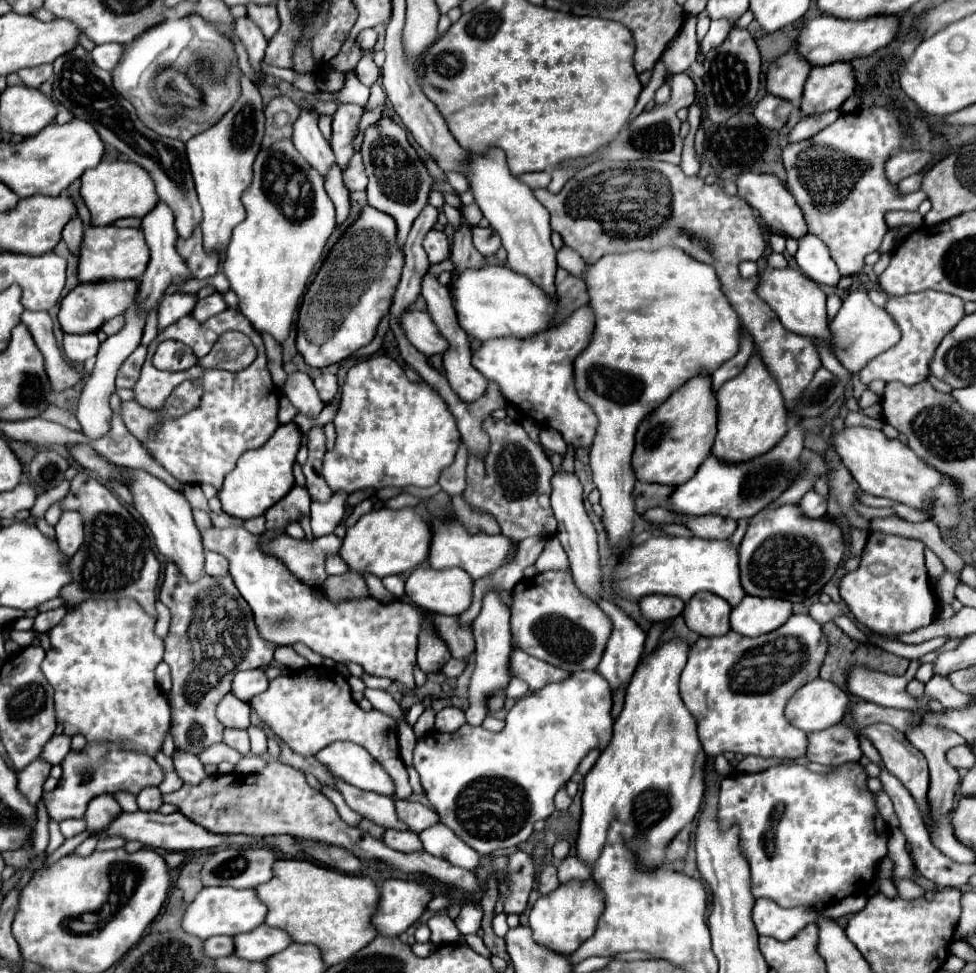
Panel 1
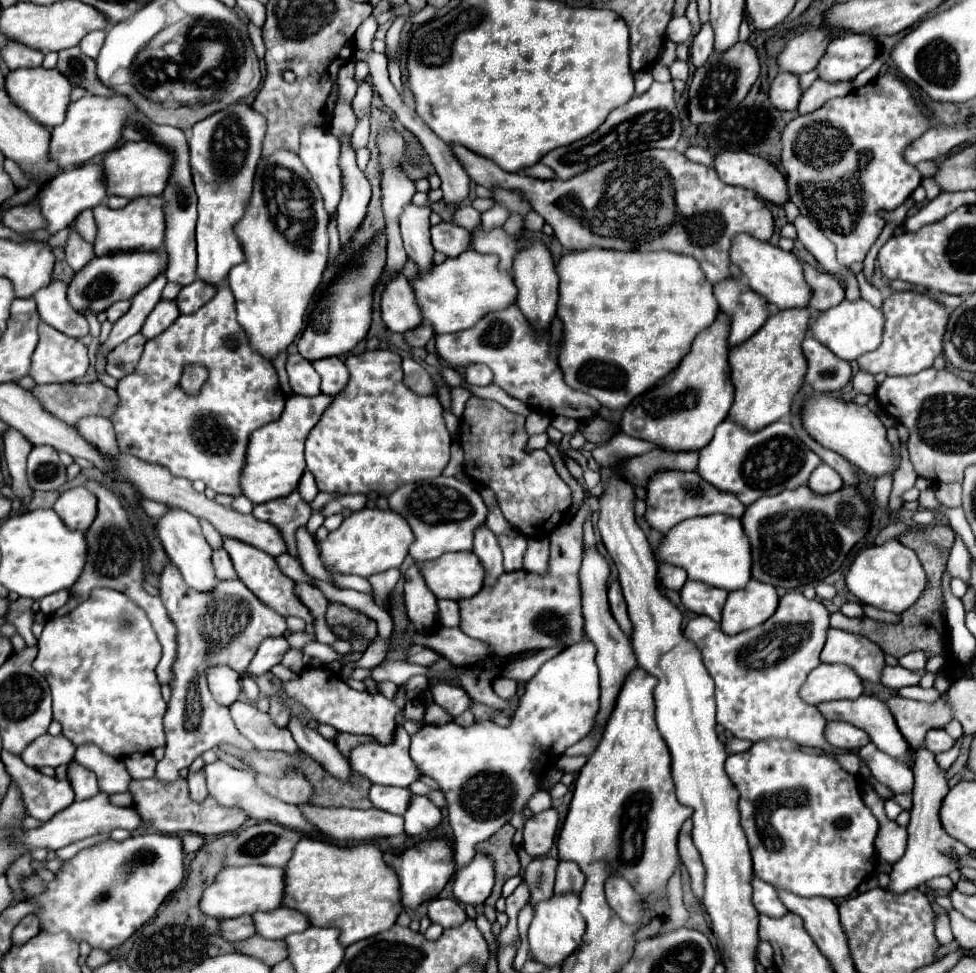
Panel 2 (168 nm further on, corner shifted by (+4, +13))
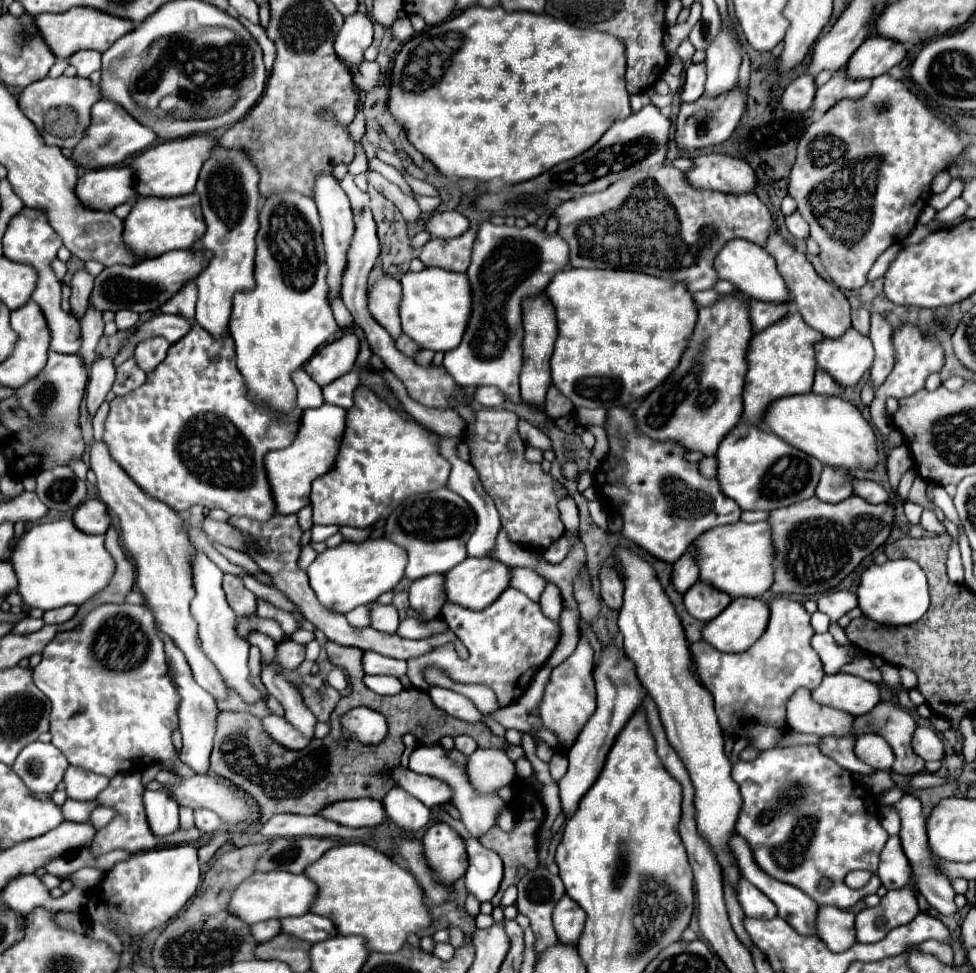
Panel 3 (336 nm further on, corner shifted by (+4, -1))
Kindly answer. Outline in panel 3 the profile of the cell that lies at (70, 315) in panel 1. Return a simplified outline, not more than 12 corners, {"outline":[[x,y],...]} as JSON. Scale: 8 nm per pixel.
{"outline":[[175,250],[97,278],[99,312],[155,312],[205,266]]}

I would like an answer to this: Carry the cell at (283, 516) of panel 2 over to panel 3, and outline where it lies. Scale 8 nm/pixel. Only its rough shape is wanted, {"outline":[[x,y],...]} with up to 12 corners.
{"outline":[[297,514],[231,518],[251,558],[329,640],[389,658],[419,658],[455,644],[447,630],[423,640],[353,628],[321,606],[299,570]]}

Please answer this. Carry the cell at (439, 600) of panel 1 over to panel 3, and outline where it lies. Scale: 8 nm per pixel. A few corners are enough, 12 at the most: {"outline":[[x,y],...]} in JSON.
{"outline":[[465,558],[445,574],[445,594],[469,610],[493,604],[509,566]]}

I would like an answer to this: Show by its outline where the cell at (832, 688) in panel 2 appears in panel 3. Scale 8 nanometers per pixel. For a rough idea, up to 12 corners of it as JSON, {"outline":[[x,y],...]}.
{"outline":[[825,676],[811,698],[853,716],[879,704],[879,686]]}

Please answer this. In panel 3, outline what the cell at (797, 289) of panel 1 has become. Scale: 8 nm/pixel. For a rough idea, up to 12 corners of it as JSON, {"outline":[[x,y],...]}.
{"outline":[[747,240],[715,258],[721,280],[761,302],[791,302],[775,260]]}

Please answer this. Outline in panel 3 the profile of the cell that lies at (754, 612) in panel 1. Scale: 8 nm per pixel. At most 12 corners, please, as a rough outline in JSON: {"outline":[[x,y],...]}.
{"outline":[[735,598],[703,628],[719,652],[745,652],[765,632],[769,606]]}

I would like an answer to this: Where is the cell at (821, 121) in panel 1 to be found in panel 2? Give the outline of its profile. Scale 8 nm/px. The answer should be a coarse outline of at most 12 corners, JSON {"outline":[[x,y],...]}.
{"outline":[[817,78],[799,102],[799,114],[821,108],[827,100],[851,92],[851,80]]}

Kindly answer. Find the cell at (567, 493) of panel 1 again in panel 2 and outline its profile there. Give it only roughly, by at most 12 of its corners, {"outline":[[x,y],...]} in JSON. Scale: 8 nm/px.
{"outline":[[585,552],[579,582],[585,632],[597,648],[607,724],[637,668],[631,640],[609,610],[609,564]]}

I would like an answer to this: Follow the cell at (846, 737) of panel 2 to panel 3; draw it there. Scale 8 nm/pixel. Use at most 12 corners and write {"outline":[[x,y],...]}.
{"outline":[[863,734],[855,756],[877,770],[893,766],[893,750],[883,736]]}

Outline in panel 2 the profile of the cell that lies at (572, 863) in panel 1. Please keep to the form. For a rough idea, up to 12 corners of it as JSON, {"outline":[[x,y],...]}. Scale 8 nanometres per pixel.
{"outline":[[559,862],[555,894],[581,892],[585,876],[573,862]]}

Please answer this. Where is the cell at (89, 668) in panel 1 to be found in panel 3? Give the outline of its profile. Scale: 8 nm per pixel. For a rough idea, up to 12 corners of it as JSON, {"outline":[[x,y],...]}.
{"outline":[[99,604],[33,668],[53,744],[113,778],[175,762],[147,606]]}

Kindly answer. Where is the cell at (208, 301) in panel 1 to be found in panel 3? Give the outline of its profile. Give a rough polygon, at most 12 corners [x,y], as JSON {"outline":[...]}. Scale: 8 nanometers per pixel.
{"outline":[[155,314],[127,342],[165,336],[173,344],[191,322],[179,314]]}

